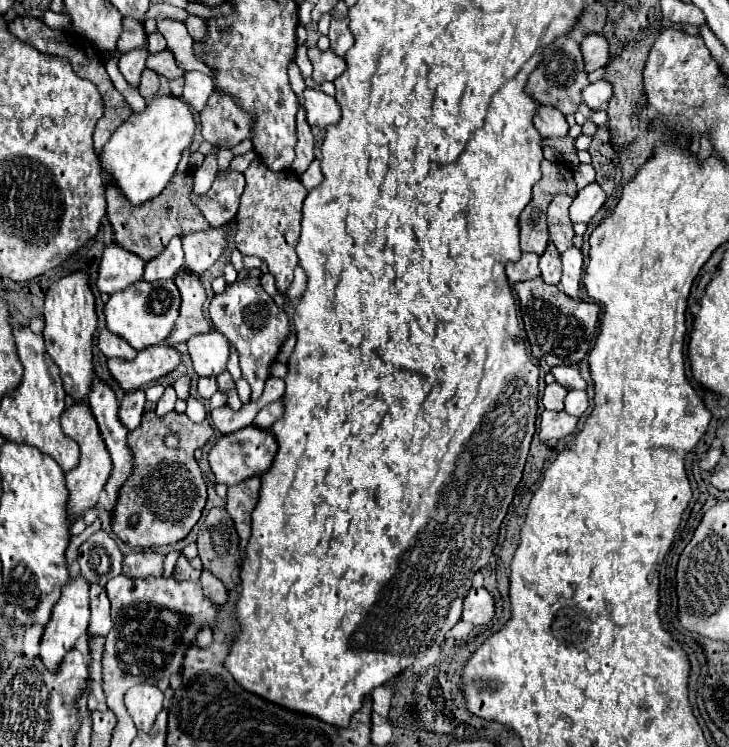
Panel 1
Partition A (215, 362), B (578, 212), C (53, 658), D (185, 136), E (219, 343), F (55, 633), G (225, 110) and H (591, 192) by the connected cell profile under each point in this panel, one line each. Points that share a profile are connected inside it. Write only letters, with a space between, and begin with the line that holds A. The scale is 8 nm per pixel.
A E
B H
C F
D
G

